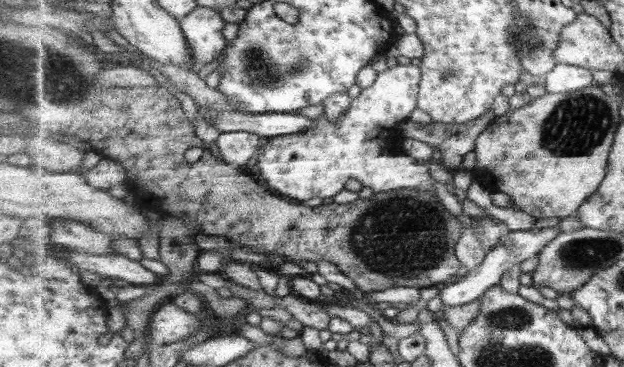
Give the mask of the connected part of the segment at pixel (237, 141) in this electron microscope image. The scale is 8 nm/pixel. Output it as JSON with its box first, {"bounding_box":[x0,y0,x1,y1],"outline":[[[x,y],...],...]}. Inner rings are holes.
{"bounding_box":[216,132,263,167],"outline":[[[224,132],[216,140],[222,159],[234,166],[243,167],[260,151],[263,137],[252,132]]]}

